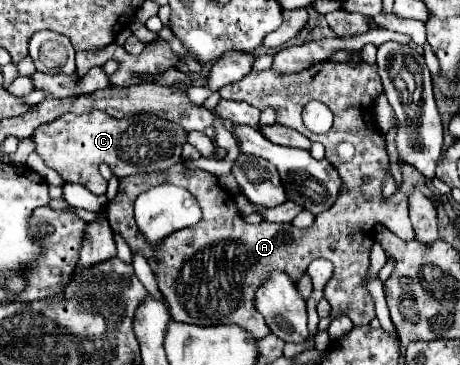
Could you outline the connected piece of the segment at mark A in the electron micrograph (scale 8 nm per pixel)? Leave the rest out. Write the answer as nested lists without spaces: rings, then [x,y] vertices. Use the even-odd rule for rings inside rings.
[[[324,61],[289,77],[281,77],[281,73],[277,73],[275,69],[251,71],[247,77],[243,77],[243,81],[227,85],[219,91],[223,99],[243,101],[257,107],[259,111],[267,107],[275,109],[275,123],[297,129],[311,141],[319,141],[325,147],[325,159],[333,163],[333,167],[339,171],[343,191],[347,193],[341,193],[331,209],[319,213],[309,229],[297,229],[291,223],[279,225],[269,221],[249,225],[243,215],[239,215],[233,193],[225,191],[225,187],[215,175],[201,169],[189,171],[183,167],[183,163],[173,165],[165,173],[141,173],[119,181],[119,193],[107,211],[109,223],[117,233],[121,233],[125,241],[133,243],[131,239],[139,239],[139,245],[133,247],[139,247],[135,251],[143,253],[151,269],[157,273],[155,277],[159,283],[159,291],[163,293],[171,317],[175,321],[193,325],[237,323],[249,333],[253,333],[255,339],[263,339],[271,331],[261,313],[257,313],[253,307],[255,289],[259,287],[259,283],[275,269],[289,273],[297,281],[307,271],[307,265],[313,259],[323,257],[329,259],[335,267],[333,277],[325,285],[325,299],[331,305],[329,319],[347,315],[353,325],[369,325],[369,321],[375,317],[375,303],[365,287],[365,277],[371,267],[367,265],[367,261],[369,247],[373,243],[373,225],[381,223],[397,237],[409,241],[415,237],[407,213],[407,195],[411,187],[417,185],[431,201],[439,201],[437,197],[433,197],[433,193],[429,193],[425,177],[417,173],[417,169],[411,169],[411,175],[405,175],[405,183],[399,193],[395,193],[387,201],[381,197],[381,187],[385,183],[389,167],[385,139],[379,133],[373,115],[373,101],[381,93],[383,85],[377,75],[377,67]],[[313,99],[323,101],[335,115],[333,127],[323,135],[311,133],[301,121],[301,109]],[[161,183],[173,183],[189,189],[197,197],[203,209],[203,217],[195,227],[181,229],[179,233],[173,233],[163,239],[157,253],[161,263],[155,263],[155,259],[151,259],[147,243],[143,241],[143,235],[137,231],[133,217],[133,201],[137,199],[137,195],[141,195],[141,191],[147,191]]]

